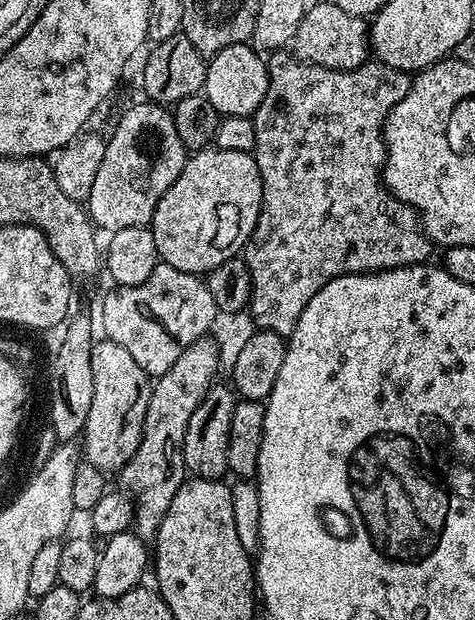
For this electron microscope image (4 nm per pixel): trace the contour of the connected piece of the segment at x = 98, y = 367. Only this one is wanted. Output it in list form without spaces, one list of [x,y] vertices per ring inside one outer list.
[[[109,339],[95,340],[92,347],[92,375],[94,394],[92,407],[88,407],[88,419],[84,431],[84,443],[90,444],[85,460],[103,471],[120,471],[136,455],[144,431],[144,415],[148,415],[148,399],[152,377],[120,347]]]

